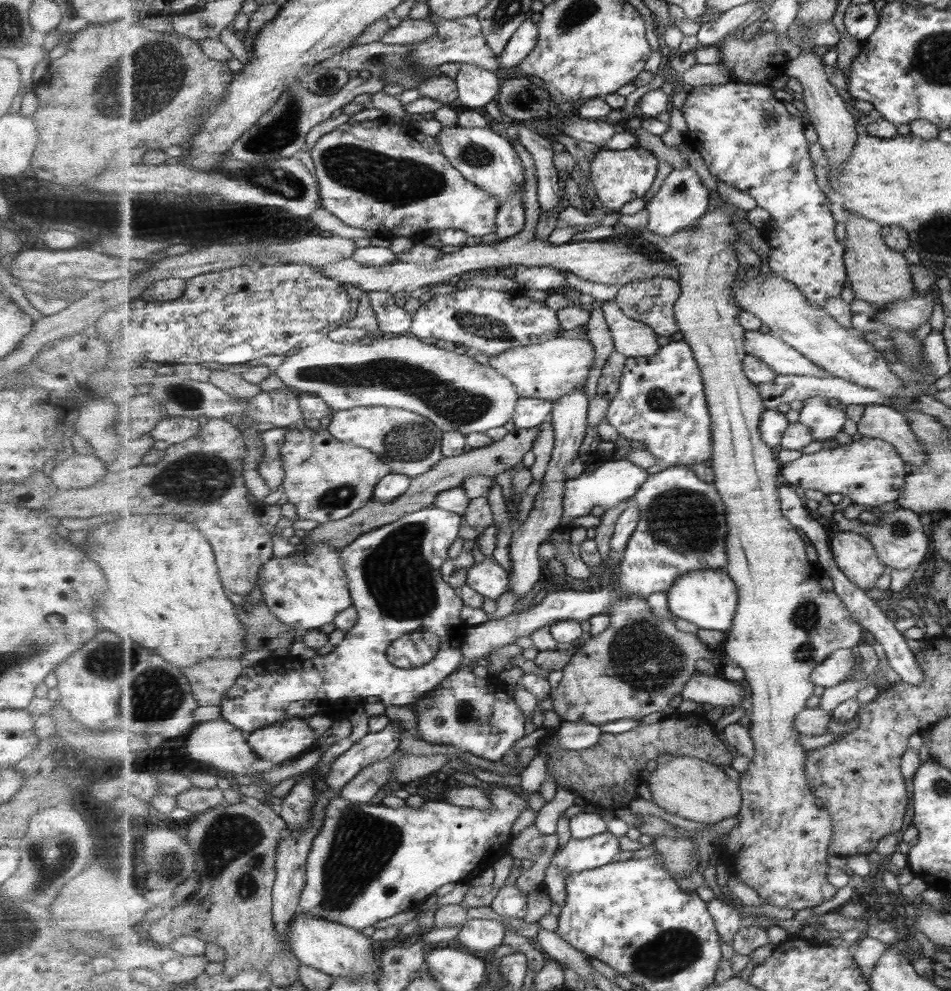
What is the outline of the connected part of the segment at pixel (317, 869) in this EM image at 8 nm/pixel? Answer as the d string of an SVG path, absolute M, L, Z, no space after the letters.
M507 786L484 788L494 804L492 810L455 806L440 799L427 801L418 808L405 805L393 809L377 802L353 802L341 796L332 798L308 856L307 884L301 896L300 911L360 931L401 912L417 910L429 894L445 884L466 882L479 872L493 868L501 856L509 854L512 828L521 811L527 809L528 799Z

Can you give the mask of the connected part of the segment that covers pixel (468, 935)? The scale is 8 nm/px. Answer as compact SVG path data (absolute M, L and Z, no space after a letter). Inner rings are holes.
M470 919L459 933L459 944L468 951L496 951L507 938L507 924L503 919Z

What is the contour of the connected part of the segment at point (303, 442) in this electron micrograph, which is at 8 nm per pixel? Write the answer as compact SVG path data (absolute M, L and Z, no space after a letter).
M307 423L303 430L291 429L285 437L281 451L285 478L283 486L283 500L292 502L298 510L301 520L315 520L319 524L341 520L351 516L356 510L362 509L369 501L375 500L375 487L392 474L391 466L383 462L382 458L367 447L355 446L349 442L335 439L328 430L326 423Z

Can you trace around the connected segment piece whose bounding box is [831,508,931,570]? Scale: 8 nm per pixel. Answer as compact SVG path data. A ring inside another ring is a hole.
M897 509L880 517L881 523L876 526L863 523L859 519L849 519L843 516L842 511L836 510L831 518L837 523L838 529L845 532L855 532L865 536L876 548L881 562L887 569L913 570L923 564L931 554L931 538L929 529L923 525L917 512L907 509Z

